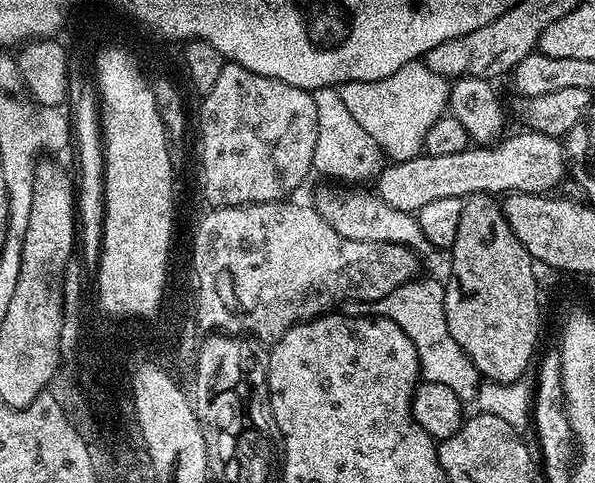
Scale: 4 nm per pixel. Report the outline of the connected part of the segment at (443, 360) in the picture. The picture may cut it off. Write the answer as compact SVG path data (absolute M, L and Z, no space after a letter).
M422 279L410 282L379 300L379 314L383 318L393 319L404 330L406 337L410 337L414 349L418 349L420 374L427 382L446 385L466 405L471 404L480 391L482 376L470 361L470 357L466 357L458 341L450 337L444 312L444 283L436 279Z

